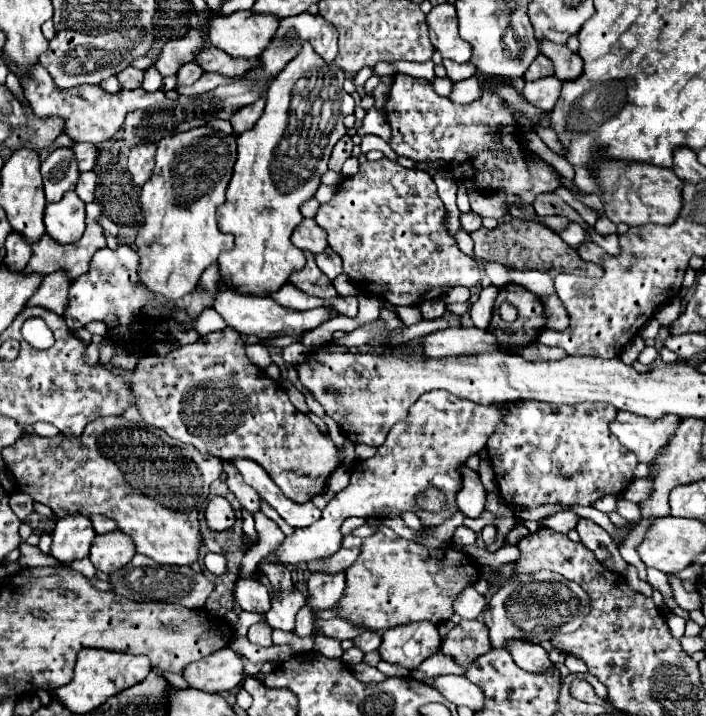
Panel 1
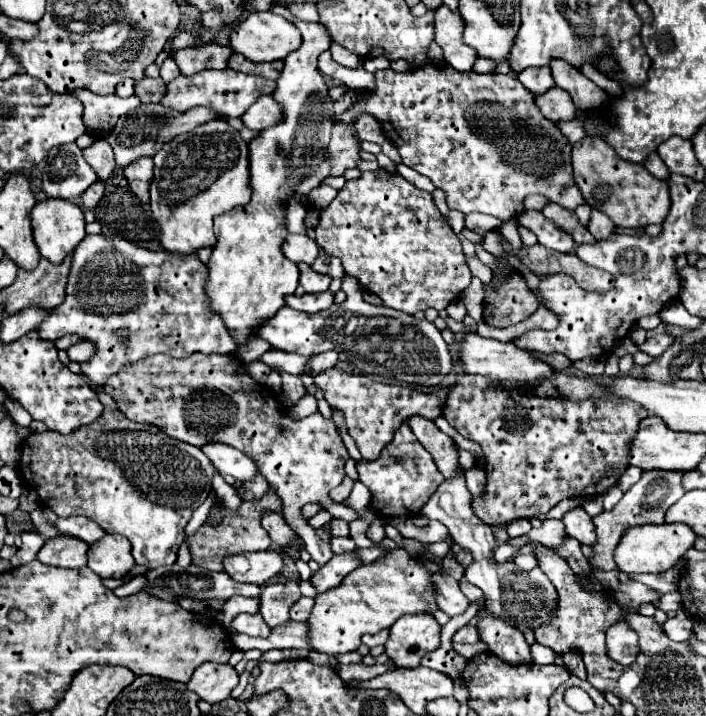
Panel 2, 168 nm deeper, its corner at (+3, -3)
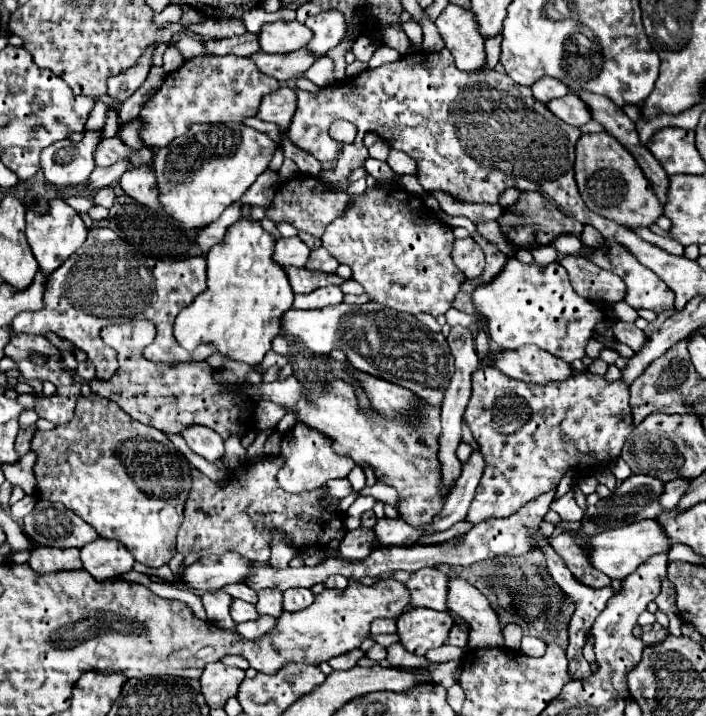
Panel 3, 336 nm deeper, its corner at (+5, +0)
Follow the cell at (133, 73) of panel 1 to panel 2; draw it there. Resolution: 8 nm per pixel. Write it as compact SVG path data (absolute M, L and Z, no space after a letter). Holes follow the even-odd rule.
M143 78L135 82L135 94L139 96L139 100L145 104L153 104L159 102L165 96L165 82L161 78Z

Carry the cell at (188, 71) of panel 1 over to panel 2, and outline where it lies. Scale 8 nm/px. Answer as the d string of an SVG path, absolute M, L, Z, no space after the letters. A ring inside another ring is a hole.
M205 42L195 48L183 48L173 54L179 70L183 74L193 74L205 68L225 68L225 60L233 54L231 48L215 44L215 42Z

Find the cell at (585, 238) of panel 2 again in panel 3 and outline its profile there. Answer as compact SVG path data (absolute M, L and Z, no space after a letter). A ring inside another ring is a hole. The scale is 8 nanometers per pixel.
M535 191L523 193L521 199L513 207L505 209L503 217L499 219L499 225L501 225L503 233L505 233L505 237L515 247L525 247L525 249L547 245L555 237L563 235L563 233L573 235L573 237L581 237L581 231L583 231L583 225L579 221L575 221L575 219L565 219L563 221L563 213L551 201L547 201L541 193L535 193Z

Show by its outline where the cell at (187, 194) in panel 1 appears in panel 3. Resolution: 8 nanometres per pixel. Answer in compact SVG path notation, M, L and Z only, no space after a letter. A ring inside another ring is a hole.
M243 123L231 125L191 125L189 133L177 137L163 149L153 149L153 173L159 185L159 201L185 231L199 231L201 227L211 225L219 219L219 215L235 201L239 201L245 191L253 185L253 181L267 169L277 145L275 141L261 131L245 127Z

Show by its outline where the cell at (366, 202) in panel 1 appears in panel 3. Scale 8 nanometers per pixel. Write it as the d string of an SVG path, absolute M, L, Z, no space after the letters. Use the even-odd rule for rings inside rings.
M375 183L367 187L363 195L349 195L351 201L341 217L327 225L321 241L323 247L339 261L351 267L353 279L365 287L365 293L371 301L383 303L395 311L417 315L421 311L431 315L447 313L461 285L465 283L465 273L453 263L453 231L439 221L435 213L429 213L423 205L423 199L405 191L393 183Z

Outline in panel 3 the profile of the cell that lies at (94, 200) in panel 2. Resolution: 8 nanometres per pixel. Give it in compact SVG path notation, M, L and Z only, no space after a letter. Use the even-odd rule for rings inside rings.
M103 187L103 189L97 189L93 193L93 203L95 205L101 205L101 207L109 209L113 205L113 201L115 201L115 193L113 193L111 187Z

